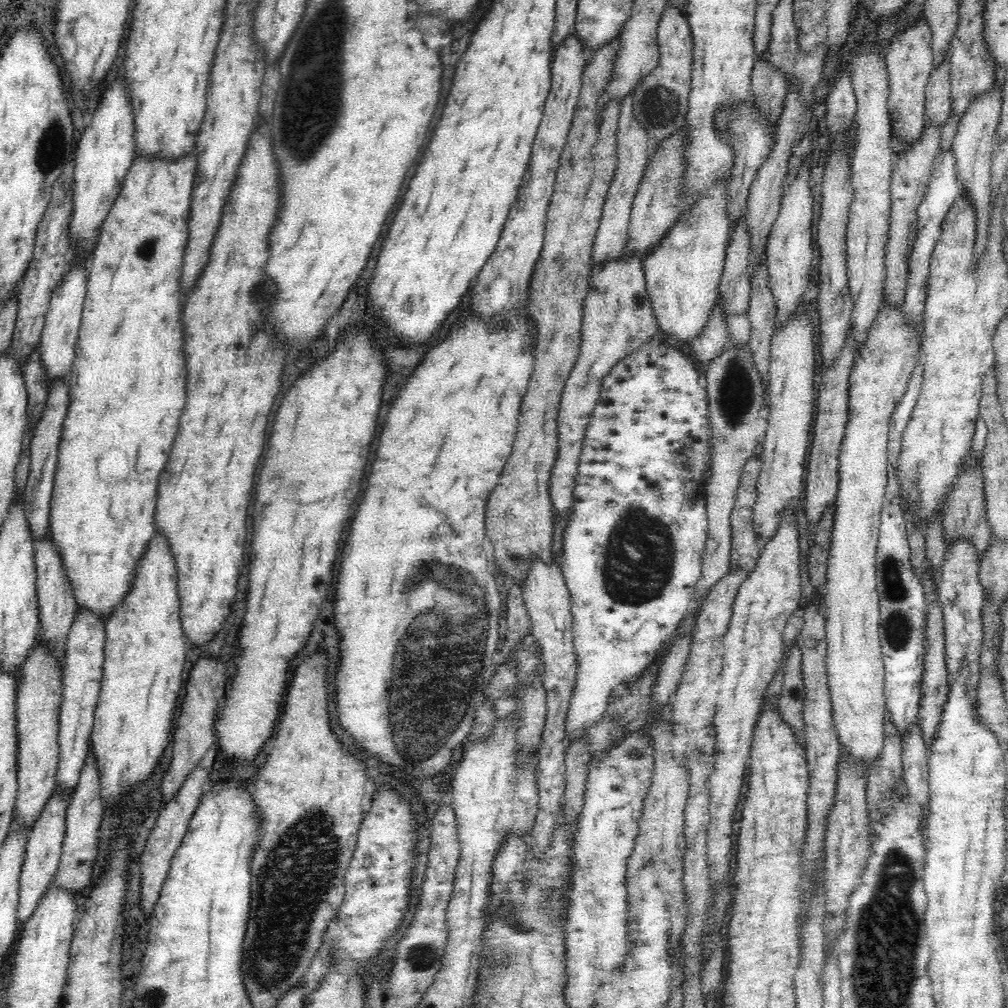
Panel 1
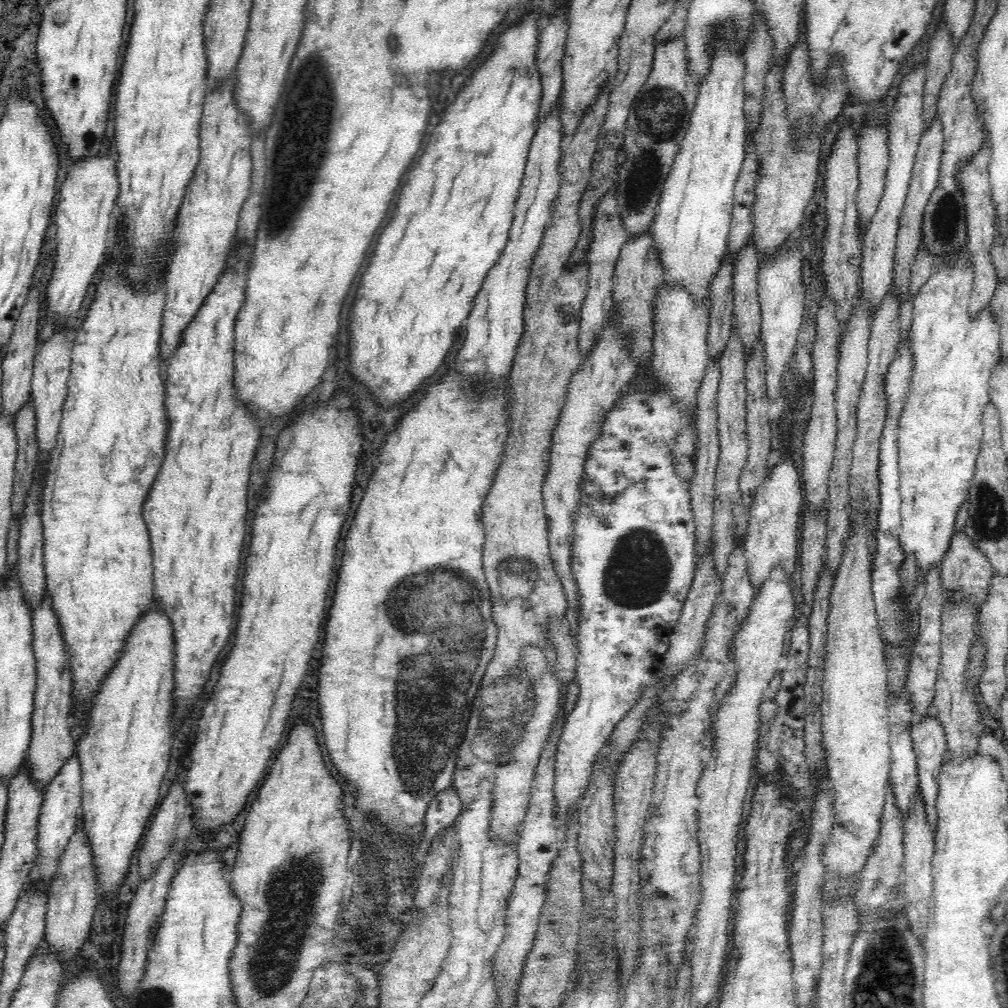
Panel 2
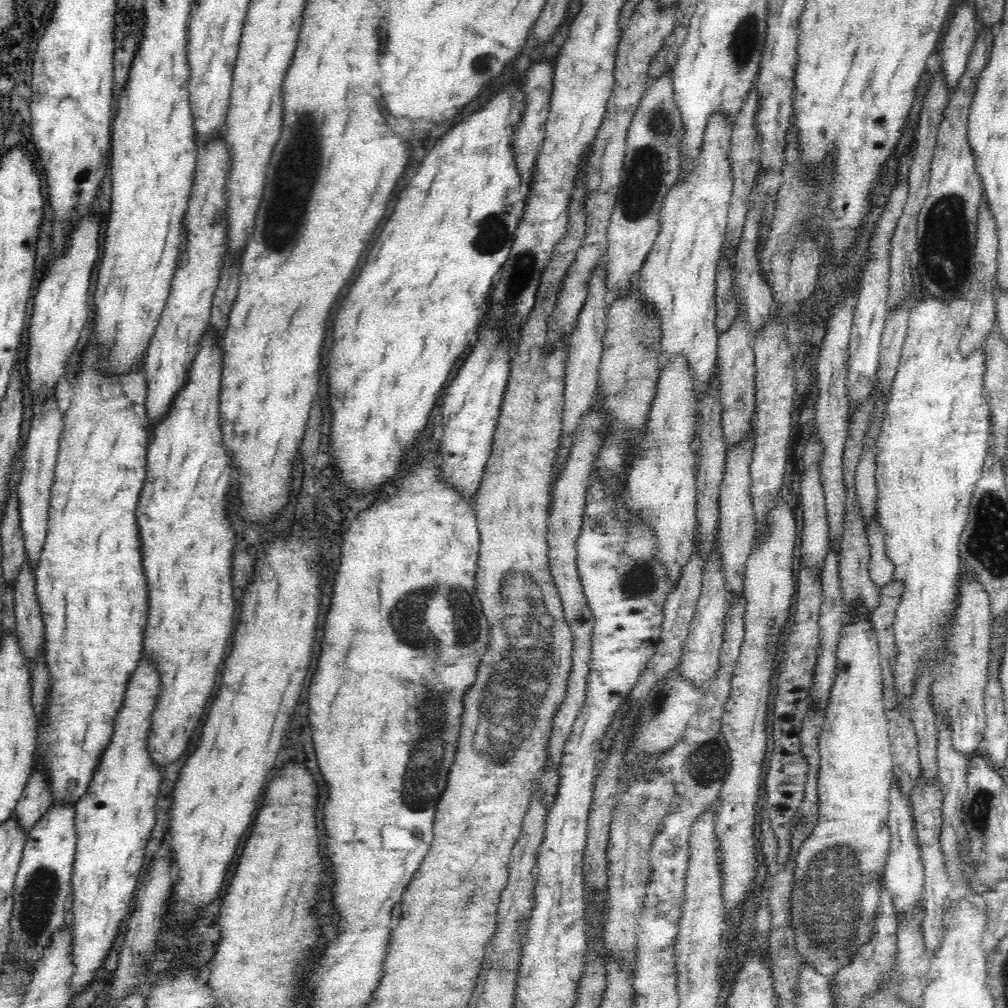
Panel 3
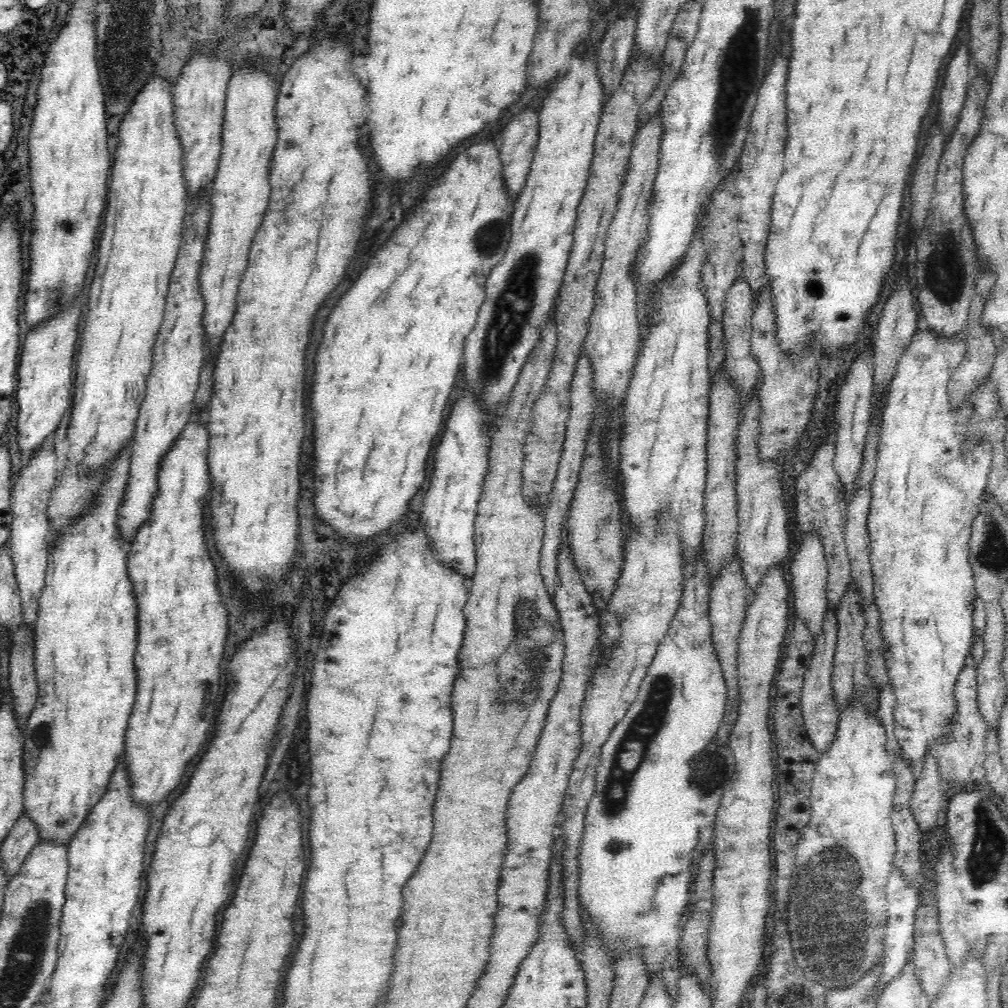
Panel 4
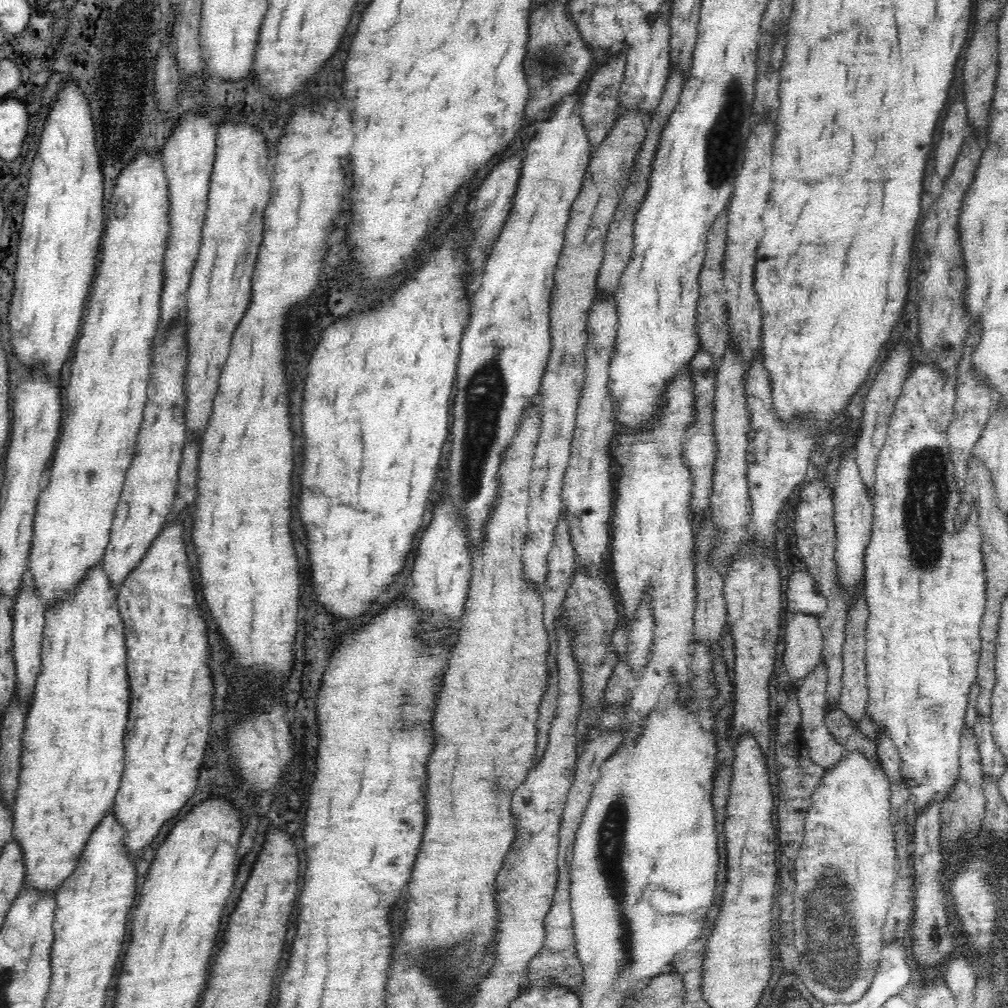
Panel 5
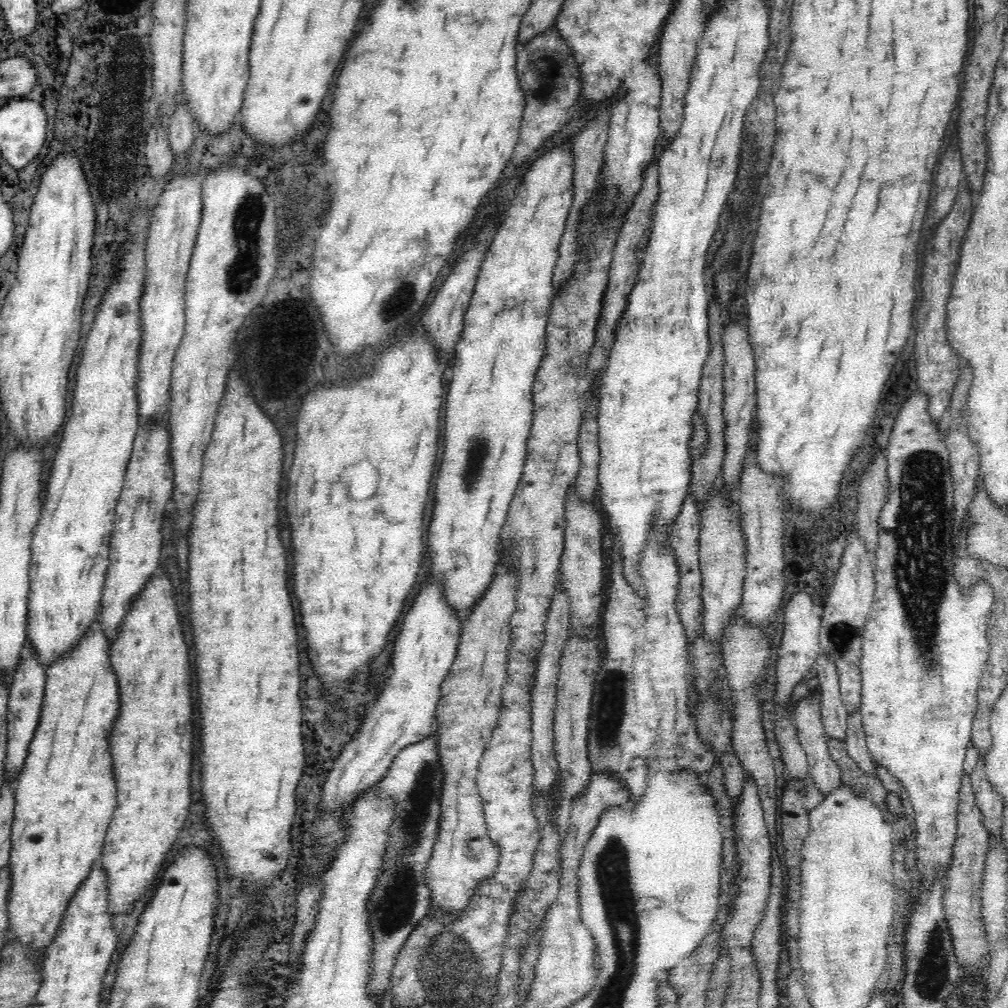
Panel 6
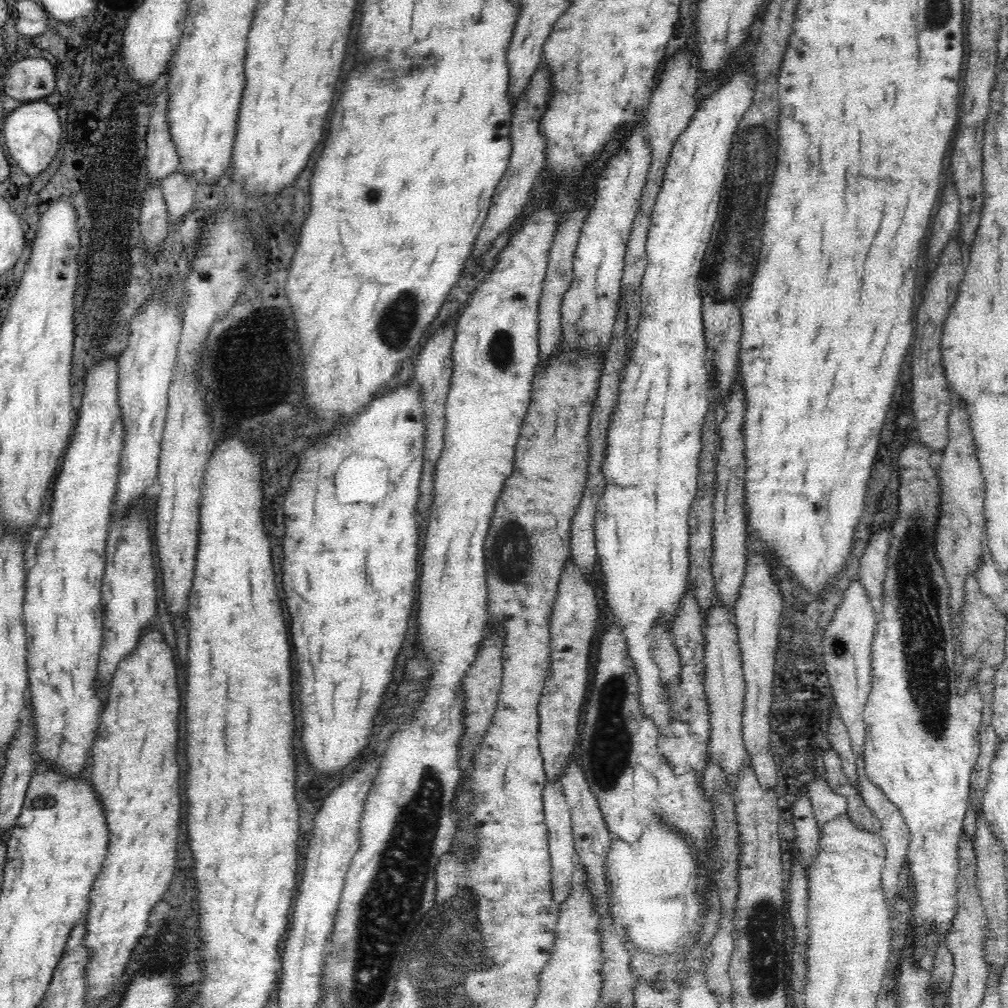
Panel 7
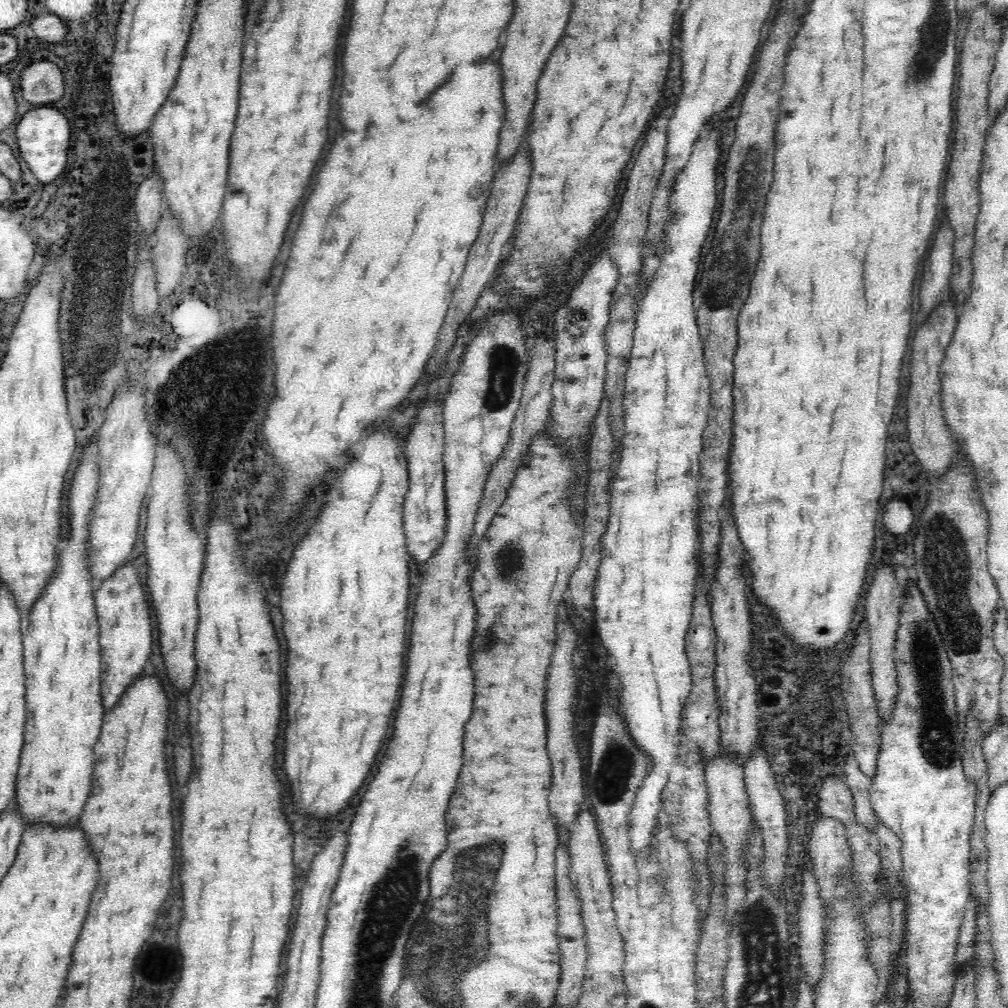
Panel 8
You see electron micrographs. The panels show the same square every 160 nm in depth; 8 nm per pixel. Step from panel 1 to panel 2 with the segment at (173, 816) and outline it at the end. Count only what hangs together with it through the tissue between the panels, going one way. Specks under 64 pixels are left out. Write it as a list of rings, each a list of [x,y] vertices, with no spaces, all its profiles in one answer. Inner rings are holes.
[[[171,840],[171,849],[169,853],[159,862],[159,865],[153,875],[147,879],[138,880],[138,886],[134,892],[134,900],[130,902],[130,912],[128,912],[128,920],[126,920],[126,930],[124,930],[124,942],[122,942],[122,962],[118,967],[118,980],[120,990],[126,998],[132,998],[133,994],[138,992],[140,980],[145,975],[145,966],[148,960],[148,942],[152,938],[152,928],[158,926],[161,916],[164,912],[165,900],[170,888],[172,877],[175,875],[180,864],[180,858],[184,855],[182,852],[182,840]]]

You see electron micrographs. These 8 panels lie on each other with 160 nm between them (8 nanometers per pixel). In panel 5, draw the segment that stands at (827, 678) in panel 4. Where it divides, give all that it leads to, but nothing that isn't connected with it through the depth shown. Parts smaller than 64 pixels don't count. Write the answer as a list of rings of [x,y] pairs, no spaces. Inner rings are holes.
[[[820,661],[814,667],[814,670],[796,684],[797,690],[797,704],[801,710],[801,738],[804,745],[808,746],[808,753],[810,759],[818,766],[822,766],[824,770],[838,765],[837,762],[846,754],[845,749],[837,742],[837,739],[830,734],[828,730],[825,716],[827,710],[827,670],[824,661]]]

